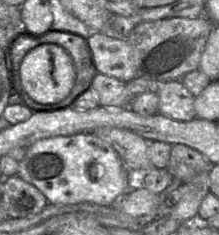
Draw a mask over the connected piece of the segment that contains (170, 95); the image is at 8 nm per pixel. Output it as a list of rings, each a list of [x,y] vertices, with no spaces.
[[[181,81],[160,83],[156,92],[158,113],[177,121],[191,121],[196,118],[195,97],[184,87]]]

